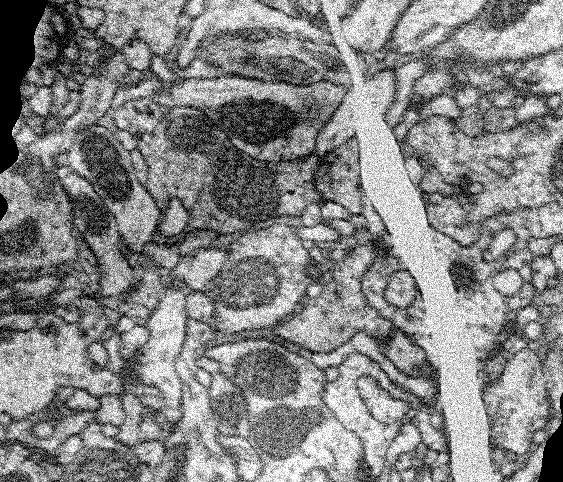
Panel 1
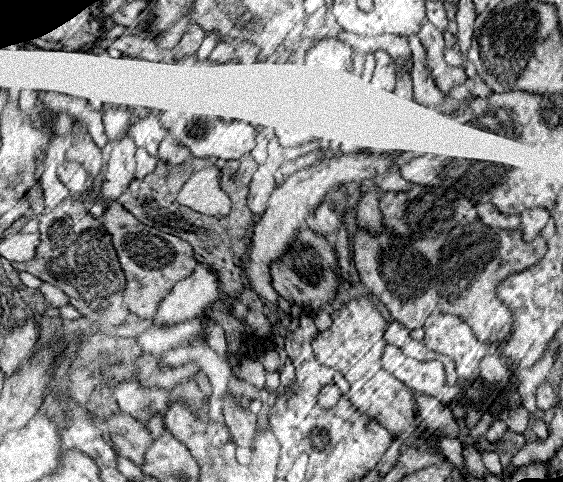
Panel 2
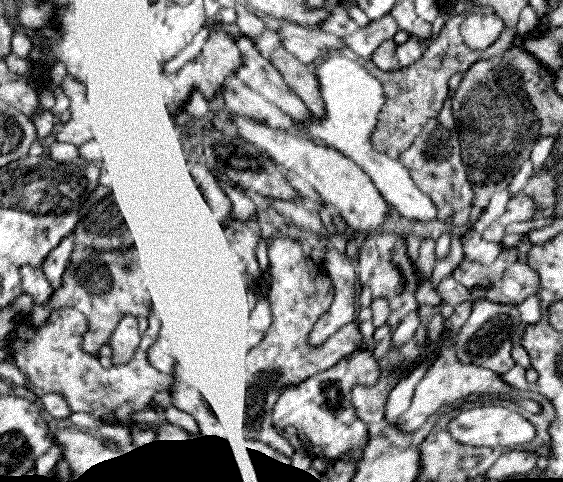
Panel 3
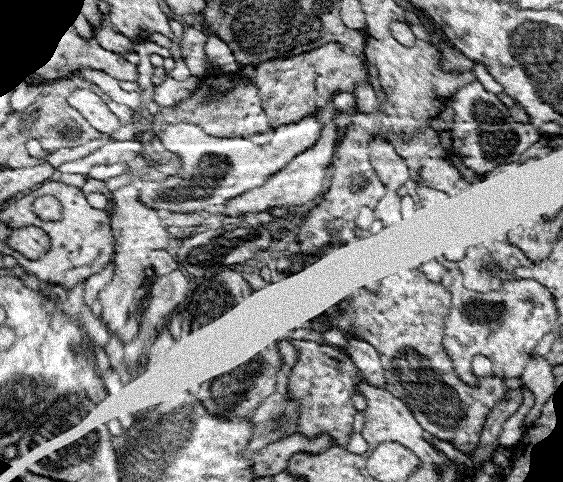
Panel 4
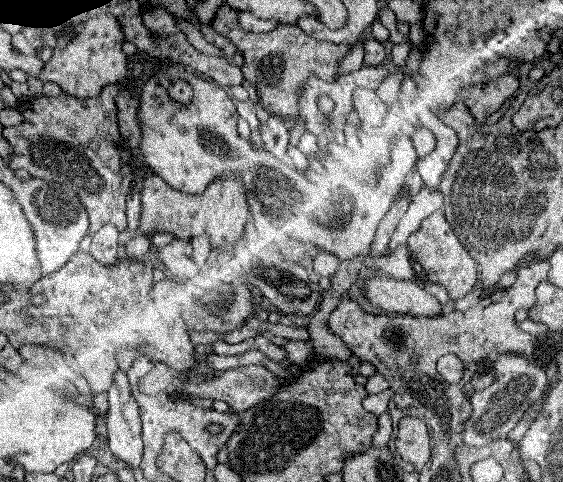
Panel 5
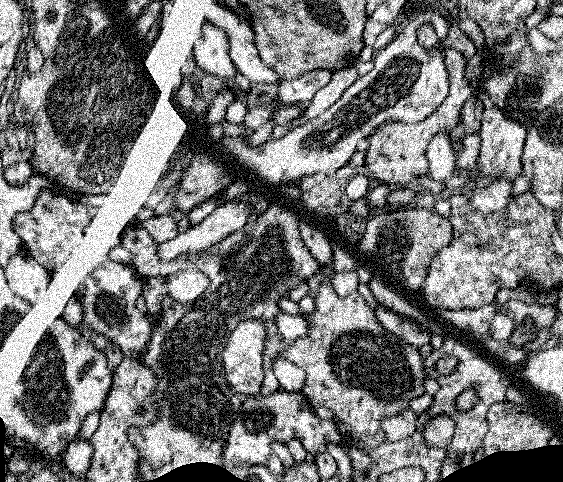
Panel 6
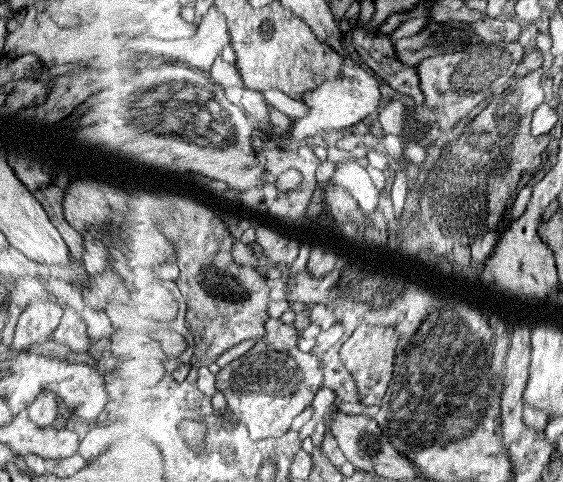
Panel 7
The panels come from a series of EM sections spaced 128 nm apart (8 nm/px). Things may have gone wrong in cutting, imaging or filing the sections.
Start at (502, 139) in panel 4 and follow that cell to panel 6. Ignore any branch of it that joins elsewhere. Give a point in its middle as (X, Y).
(53, 236)

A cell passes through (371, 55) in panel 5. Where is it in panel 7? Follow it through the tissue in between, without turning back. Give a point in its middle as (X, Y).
(344, 1)

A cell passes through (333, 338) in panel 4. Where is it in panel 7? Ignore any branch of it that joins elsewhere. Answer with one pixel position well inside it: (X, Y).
(441, 406)

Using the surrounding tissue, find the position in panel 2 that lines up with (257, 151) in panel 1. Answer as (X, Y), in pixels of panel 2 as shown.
(182, 251)

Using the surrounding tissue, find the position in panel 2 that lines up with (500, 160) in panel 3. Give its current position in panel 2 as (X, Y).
(82, 282)

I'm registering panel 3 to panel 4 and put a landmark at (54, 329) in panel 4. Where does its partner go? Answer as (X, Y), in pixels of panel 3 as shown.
(45, 90)

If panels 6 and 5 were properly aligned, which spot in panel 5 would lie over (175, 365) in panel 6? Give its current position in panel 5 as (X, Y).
(465, 436)

